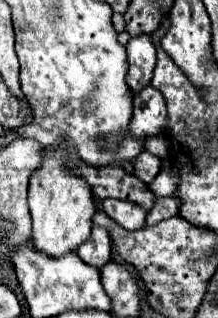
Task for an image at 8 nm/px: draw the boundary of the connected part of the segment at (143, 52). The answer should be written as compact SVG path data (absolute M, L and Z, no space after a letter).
M149 34L133 36L127 44L129 54L129 72L127 72L127 84L131 92L139 92L145 86L149 86L153 68L155 68L155 44L151 42Z

